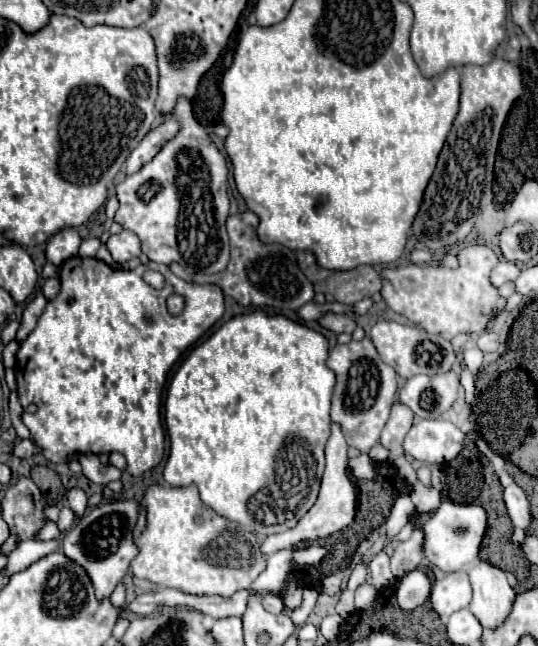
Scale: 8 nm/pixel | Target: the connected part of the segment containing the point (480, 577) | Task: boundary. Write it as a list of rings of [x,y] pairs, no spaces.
[[[481,560],[473,570],[469,570],[469,580],[473,586],[471,612],[485,628],[495,628],[511,612],[515,590],[509,586],[505,572],[491,562]]]

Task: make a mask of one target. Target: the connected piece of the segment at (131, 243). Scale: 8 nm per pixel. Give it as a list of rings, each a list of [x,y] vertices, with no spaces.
[[[121,230],[119,234],[111,234],[109,240],[105,242],[105,248],[111,252],[113,260],[121,264],[141,254],[139,238],[131,230]]]

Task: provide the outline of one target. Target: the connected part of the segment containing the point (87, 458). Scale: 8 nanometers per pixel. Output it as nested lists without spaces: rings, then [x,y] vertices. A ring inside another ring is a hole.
[[[81,454],[79,462],[83,466],[83,474],[87,480],[91,480],[93,484],[107,484],[111,480],[119,480],[121,478],[121,470],[111,466],[111,464],[103,464],[99,460],[99,456],[95,454]]]

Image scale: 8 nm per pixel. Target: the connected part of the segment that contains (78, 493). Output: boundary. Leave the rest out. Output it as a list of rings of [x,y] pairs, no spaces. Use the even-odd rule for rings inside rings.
[[[73,488],[69,492],[69,508],[75,512],[77,518],[81,518],[85,514],[85,510],[87,510],[87,496],[85,496],[83,490]]]

